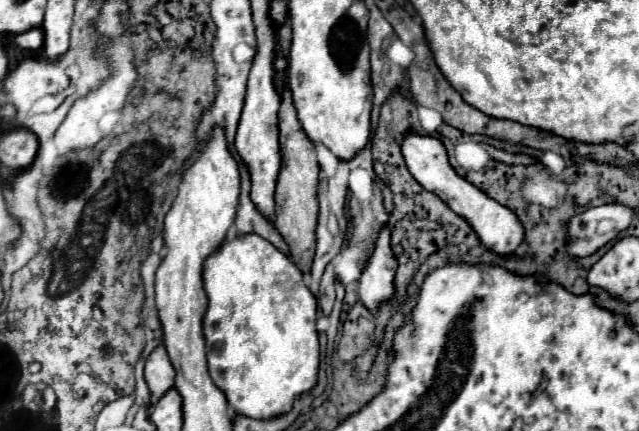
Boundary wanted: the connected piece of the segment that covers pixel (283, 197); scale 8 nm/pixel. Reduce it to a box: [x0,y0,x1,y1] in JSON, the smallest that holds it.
[275,78,319,274]

